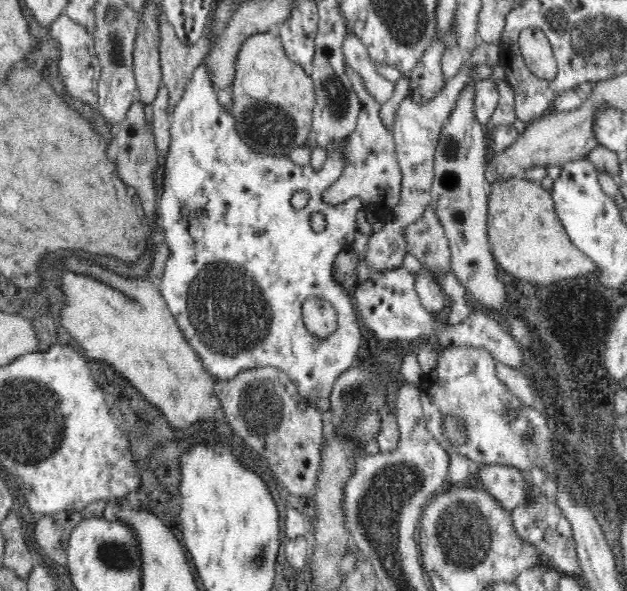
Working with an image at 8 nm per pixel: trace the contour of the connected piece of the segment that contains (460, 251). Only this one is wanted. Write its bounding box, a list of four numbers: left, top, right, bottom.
[431,80,509,309]

